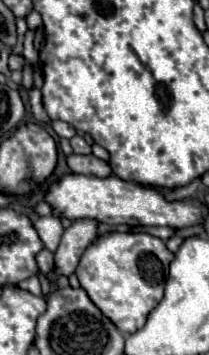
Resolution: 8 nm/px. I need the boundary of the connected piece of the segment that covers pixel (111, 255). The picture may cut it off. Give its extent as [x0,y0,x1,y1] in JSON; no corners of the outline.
[76,231,174,333]

